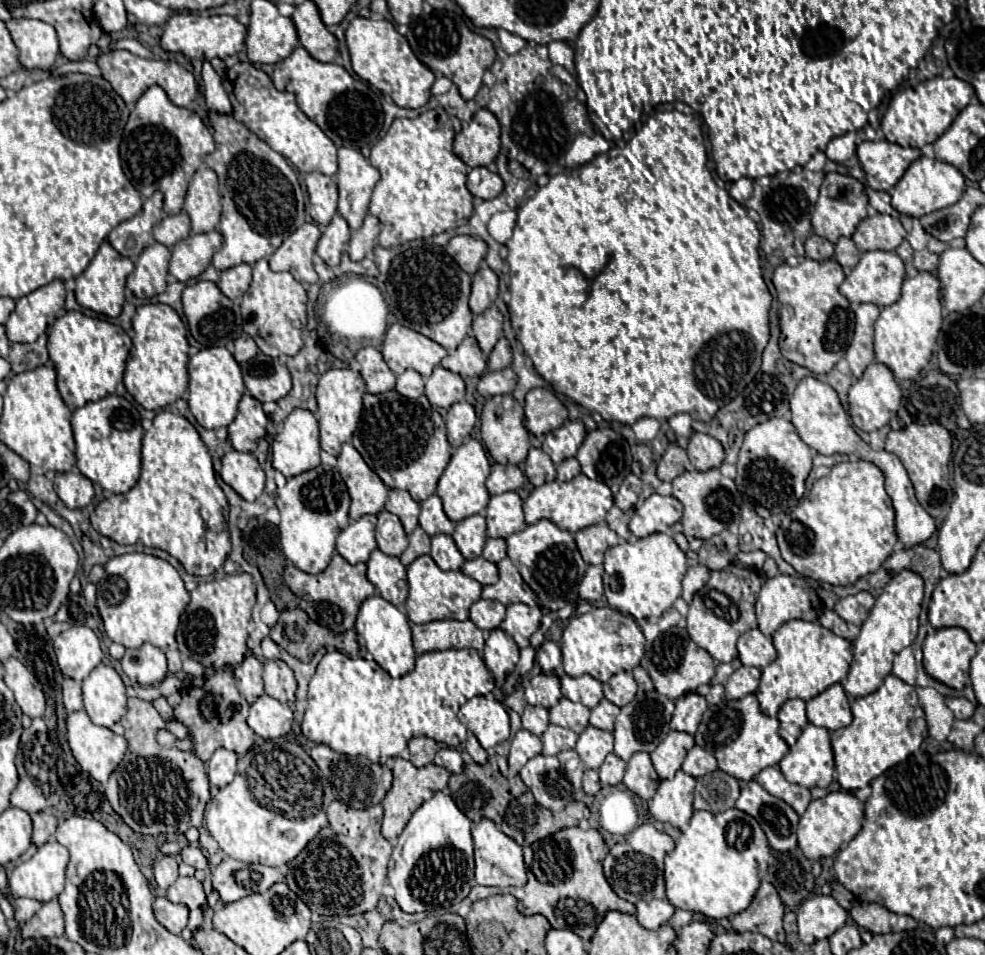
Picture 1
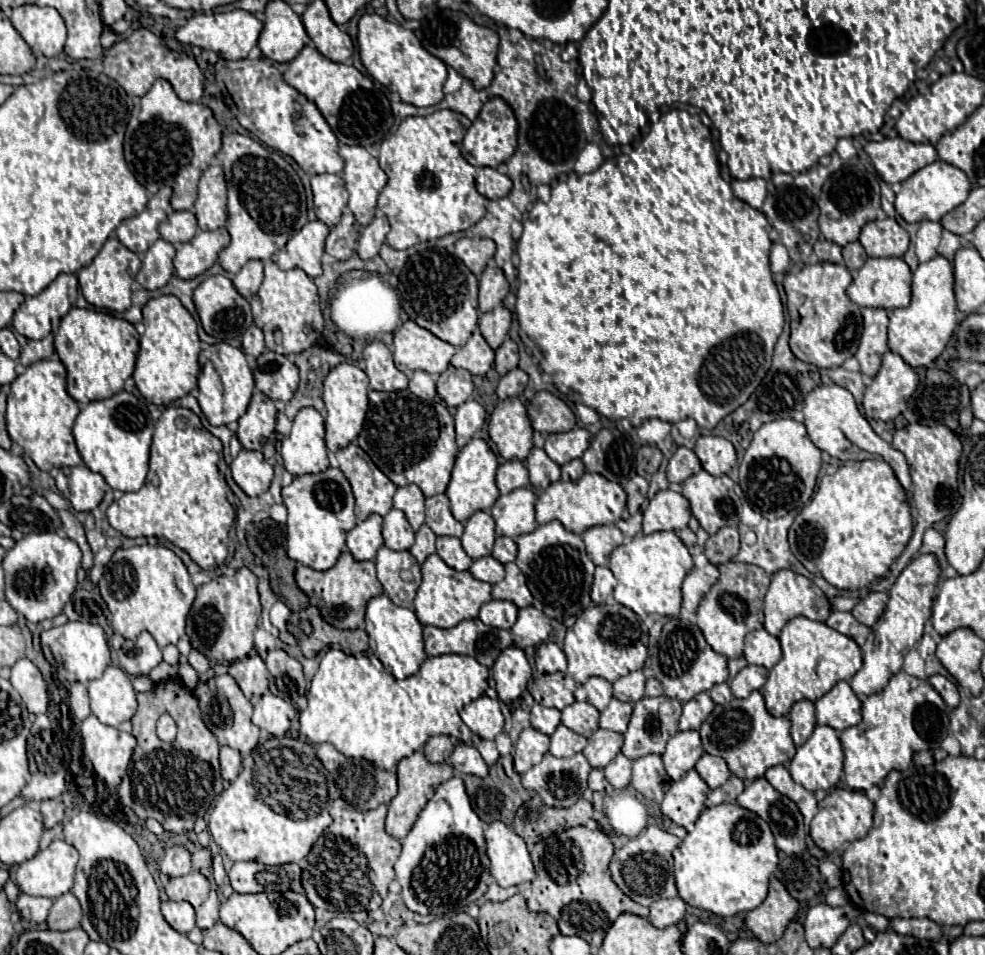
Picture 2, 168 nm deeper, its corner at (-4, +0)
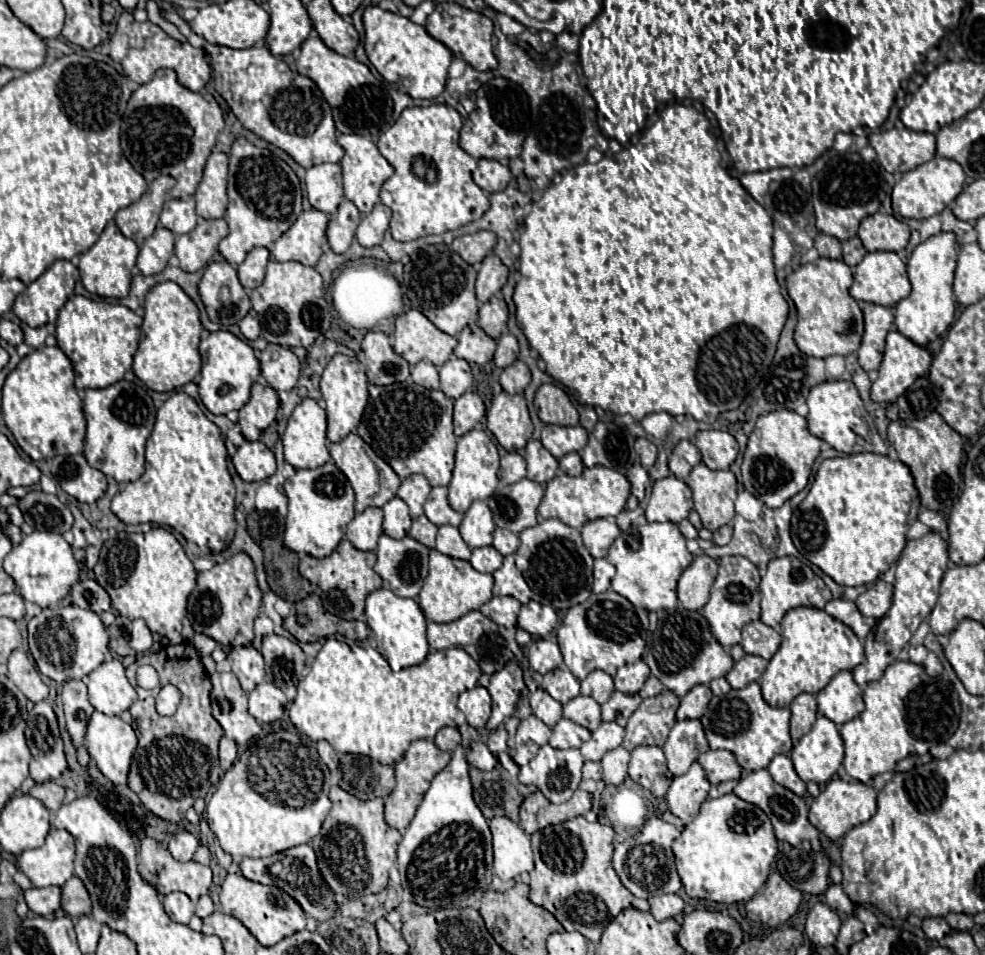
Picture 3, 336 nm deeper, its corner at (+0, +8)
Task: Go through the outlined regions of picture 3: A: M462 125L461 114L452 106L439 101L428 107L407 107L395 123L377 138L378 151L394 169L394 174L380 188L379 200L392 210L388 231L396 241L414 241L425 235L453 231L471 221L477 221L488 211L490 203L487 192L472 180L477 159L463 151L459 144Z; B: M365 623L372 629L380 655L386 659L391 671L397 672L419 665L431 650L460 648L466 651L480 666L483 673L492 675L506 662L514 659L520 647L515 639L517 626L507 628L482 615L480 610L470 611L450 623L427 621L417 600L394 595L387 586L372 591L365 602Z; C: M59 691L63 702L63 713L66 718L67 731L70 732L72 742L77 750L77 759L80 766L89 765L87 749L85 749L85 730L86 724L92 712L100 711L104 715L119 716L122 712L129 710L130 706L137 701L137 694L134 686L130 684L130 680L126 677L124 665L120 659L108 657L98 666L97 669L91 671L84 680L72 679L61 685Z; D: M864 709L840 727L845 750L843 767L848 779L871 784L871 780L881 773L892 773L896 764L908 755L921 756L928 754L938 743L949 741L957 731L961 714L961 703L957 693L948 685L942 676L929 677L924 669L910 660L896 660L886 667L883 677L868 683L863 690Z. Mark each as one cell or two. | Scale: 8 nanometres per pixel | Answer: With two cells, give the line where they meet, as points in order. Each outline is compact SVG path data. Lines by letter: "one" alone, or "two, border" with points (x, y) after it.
A: one
B: two, border (427, 621), (426, 639), (431, 649)
C: two, border (84, 680), (87, 699), (95, 709)
D: one

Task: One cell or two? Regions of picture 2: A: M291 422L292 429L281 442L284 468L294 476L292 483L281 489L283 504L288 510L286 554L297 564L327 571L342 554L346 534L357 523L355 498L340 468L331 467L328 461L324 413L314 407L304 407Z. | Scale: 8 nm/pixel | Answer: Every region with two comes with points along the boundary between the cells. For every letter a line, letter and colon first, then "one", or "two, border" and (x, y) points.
A: two, border (330, 467), (320, 472), (294, 476)

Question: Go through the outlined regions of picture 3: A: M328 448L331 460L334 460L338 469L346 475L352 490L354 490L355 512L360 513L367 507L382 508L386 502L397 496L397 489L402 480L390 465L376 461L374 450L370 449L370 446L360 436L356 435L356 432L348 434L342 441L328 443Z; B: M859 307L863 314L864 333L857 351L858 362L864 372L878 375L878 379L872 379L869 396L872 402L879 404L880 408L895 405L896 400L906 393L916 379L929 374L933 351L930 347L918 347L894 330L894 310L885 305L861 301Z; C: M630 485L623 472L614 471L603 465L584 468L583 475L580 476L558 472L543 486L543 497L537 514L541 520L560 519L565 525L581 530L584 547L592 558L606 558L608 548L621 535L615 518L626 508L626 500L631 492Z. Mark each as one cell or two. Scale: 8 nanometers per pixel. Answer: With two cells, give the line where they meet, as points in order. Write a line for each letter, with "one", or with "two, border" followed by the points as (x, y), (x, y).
A: one
B: two, border (893, 329), (885, 337), (882, 358), (875, 372)
C: two, border (614, 518), (594, 518), (589, 520), (581, 529)

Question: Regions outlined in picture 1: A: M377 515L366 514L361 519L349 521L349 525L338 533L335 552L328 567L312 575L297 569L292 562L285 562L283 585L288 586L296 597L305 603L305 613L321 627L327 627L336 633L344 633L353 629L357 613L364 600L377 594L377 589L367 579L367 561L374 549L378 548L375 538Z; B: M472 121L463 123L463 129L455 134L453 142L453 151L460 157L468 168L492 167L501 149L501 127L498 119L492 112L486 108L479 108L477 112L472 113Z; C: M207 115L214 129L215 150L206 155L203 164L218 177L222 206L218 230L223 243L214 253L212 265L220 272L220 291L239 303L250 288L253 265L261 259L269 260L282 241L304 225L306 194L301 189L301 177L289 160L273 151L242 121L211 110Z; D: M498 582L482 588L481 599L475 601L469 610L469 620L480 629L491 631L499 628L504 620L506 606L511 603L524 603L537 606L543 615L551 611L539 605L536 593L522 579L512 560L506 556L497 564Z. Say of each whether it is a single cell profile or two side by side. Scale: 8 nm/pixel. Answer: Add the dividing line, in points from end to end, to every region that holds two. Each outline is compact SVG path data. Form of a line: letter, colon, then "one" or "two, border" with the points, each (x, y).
A: two, border (335, 552), (350, 563), (366, 562)
B: one
C: two, border (251, 267), (247, 263), (242, 262), (225, 268), (220, 272)
D: two, border (481, 598), (499, 600), (505, 606)

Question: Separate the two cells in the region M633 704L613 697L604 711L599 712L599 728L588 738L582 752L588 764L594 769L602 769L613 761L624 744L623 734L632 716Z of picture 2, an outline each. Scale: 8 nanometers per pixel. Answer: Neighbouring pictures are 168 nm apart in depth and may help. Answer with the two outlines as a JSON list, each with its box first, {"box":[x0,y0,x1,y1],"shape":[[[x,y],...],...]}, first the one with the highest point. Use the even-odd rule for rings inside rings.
[{"box":[599,697,633,734],"shape":[[[613,697],[604,711],[599,712],[599,728],[624,734],[632,716],[633,704]]]},{"box":[581,728,623,770],"shape":[[[598,728],[588,738],[588,743],[581,752],[594,769],[604,770],[604,767],[621,752],[623,744],[623,734]]]}]

